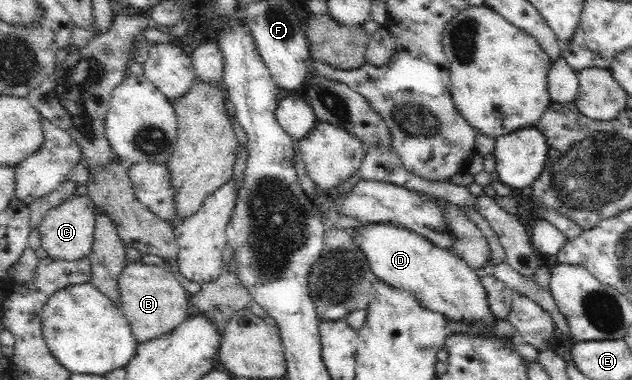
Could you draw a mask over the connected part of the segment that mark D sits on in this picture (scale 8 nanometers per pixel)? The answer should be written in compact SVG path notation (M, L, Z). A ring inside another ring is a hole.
M361 222L349 233L356 246L363 250L370 270L377 278L398 290L412 293L425 309L440 313L447 322L494 322L495 315L490 310L480 278L454 252L442 250L410 229L392 224Z

